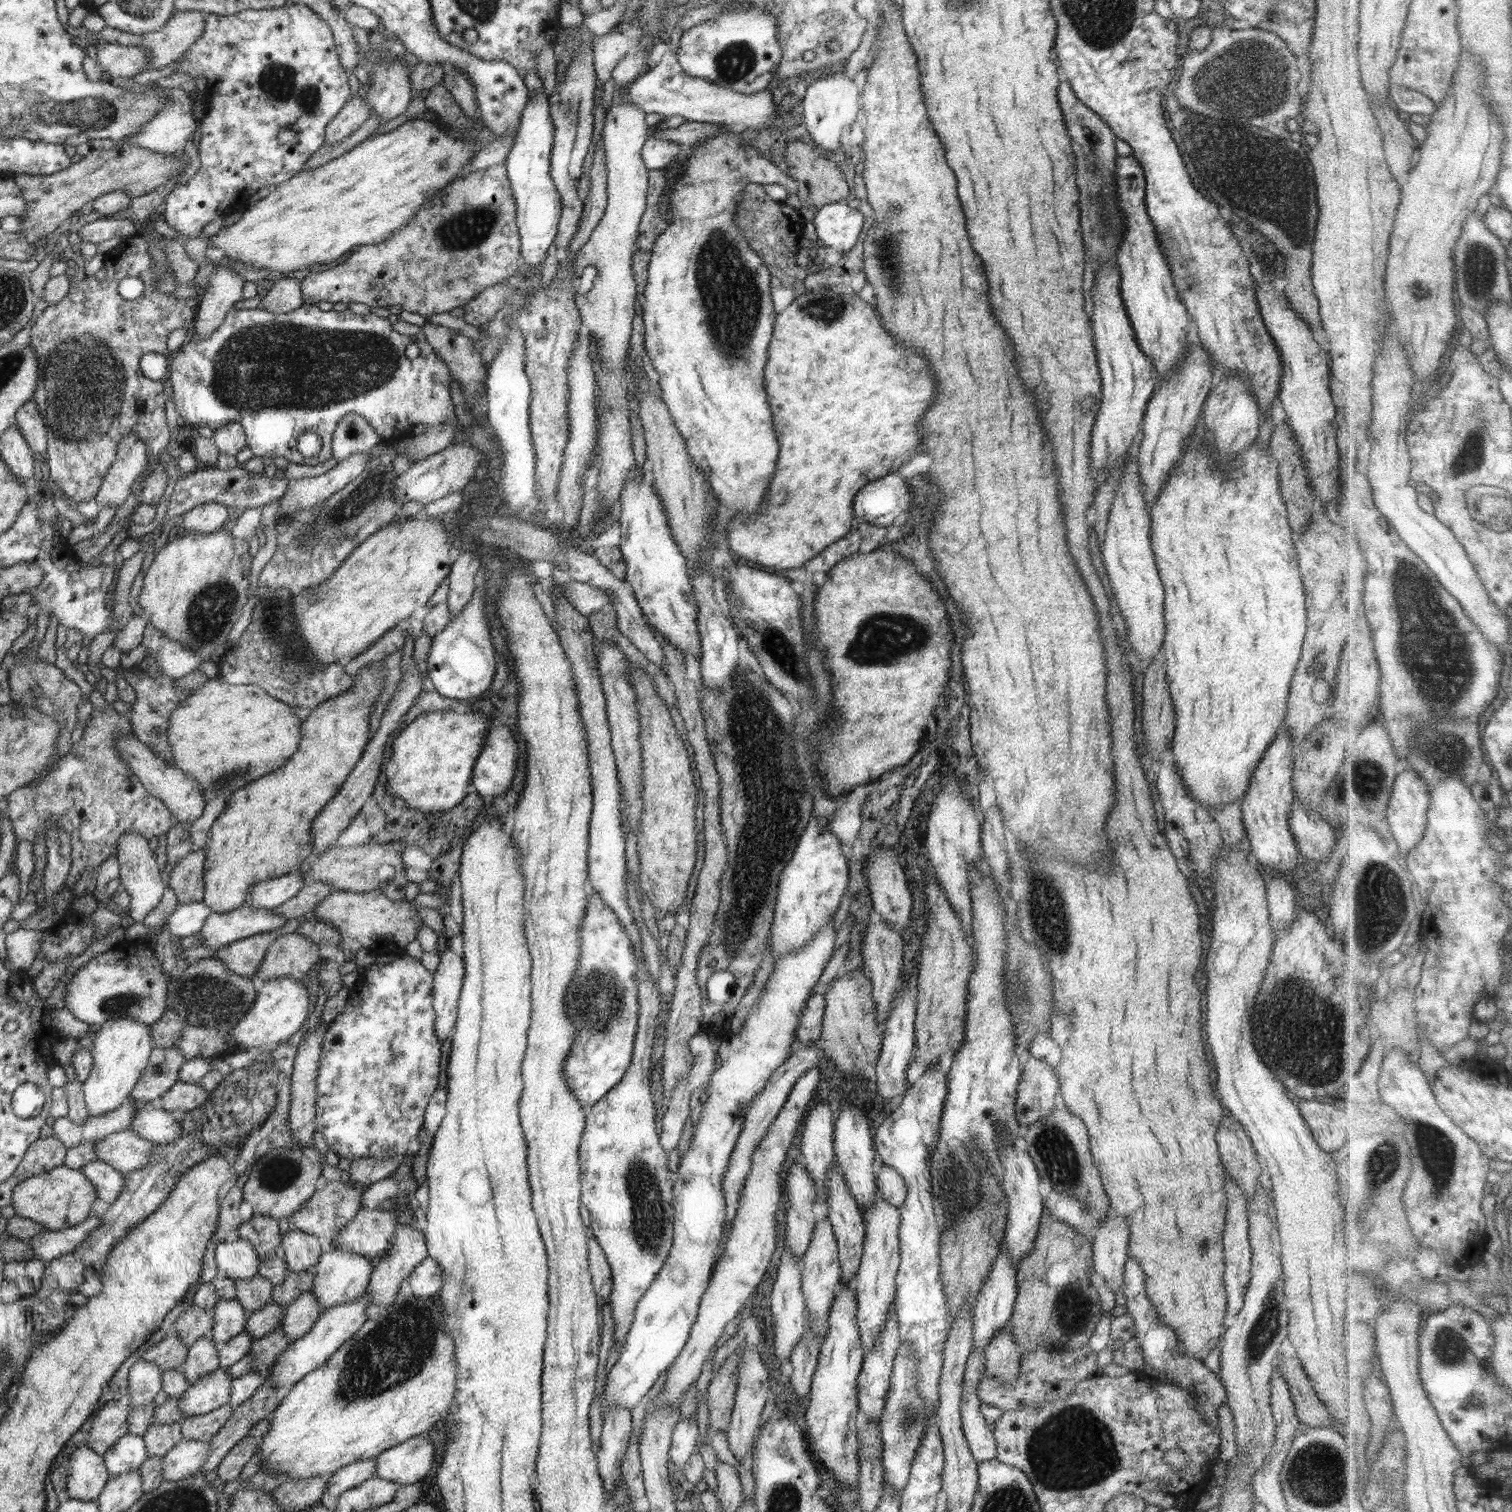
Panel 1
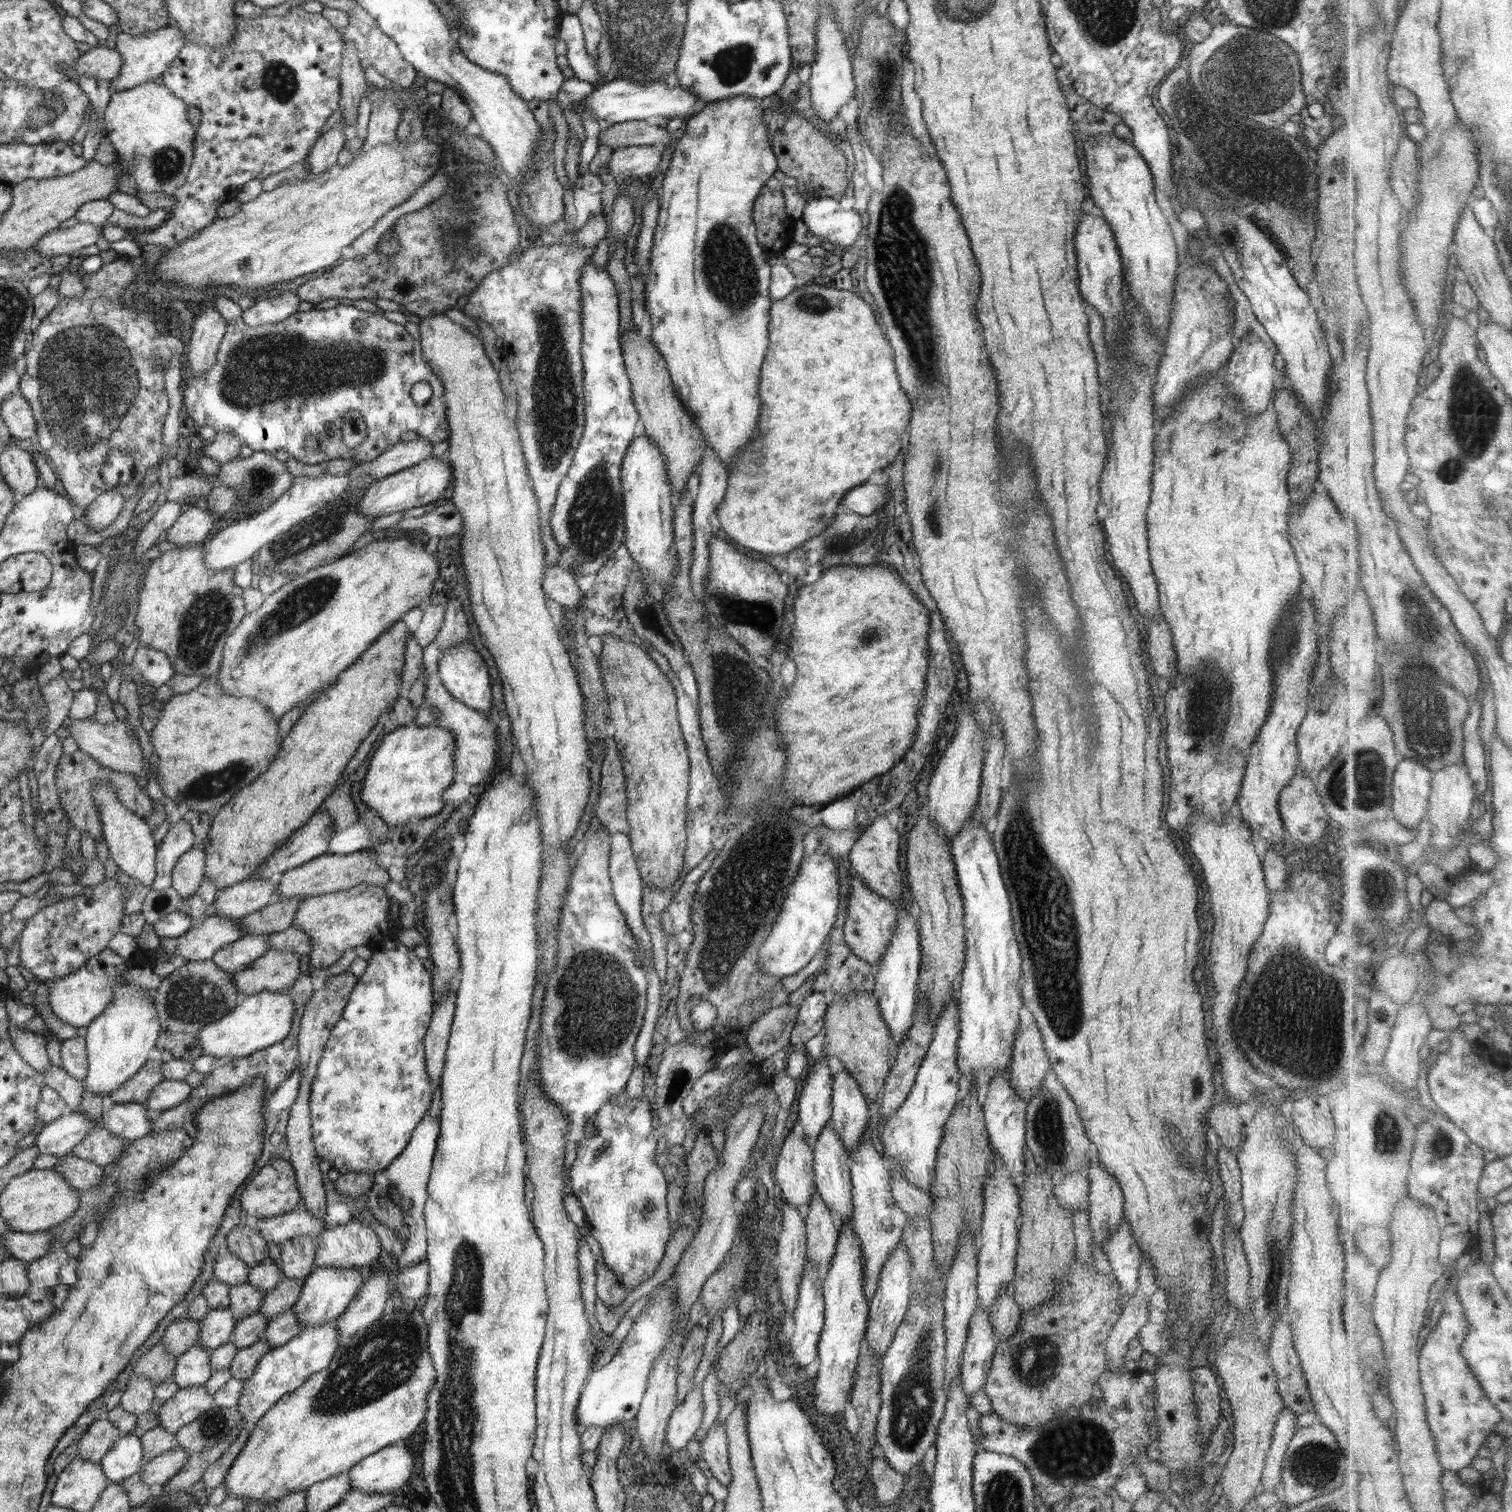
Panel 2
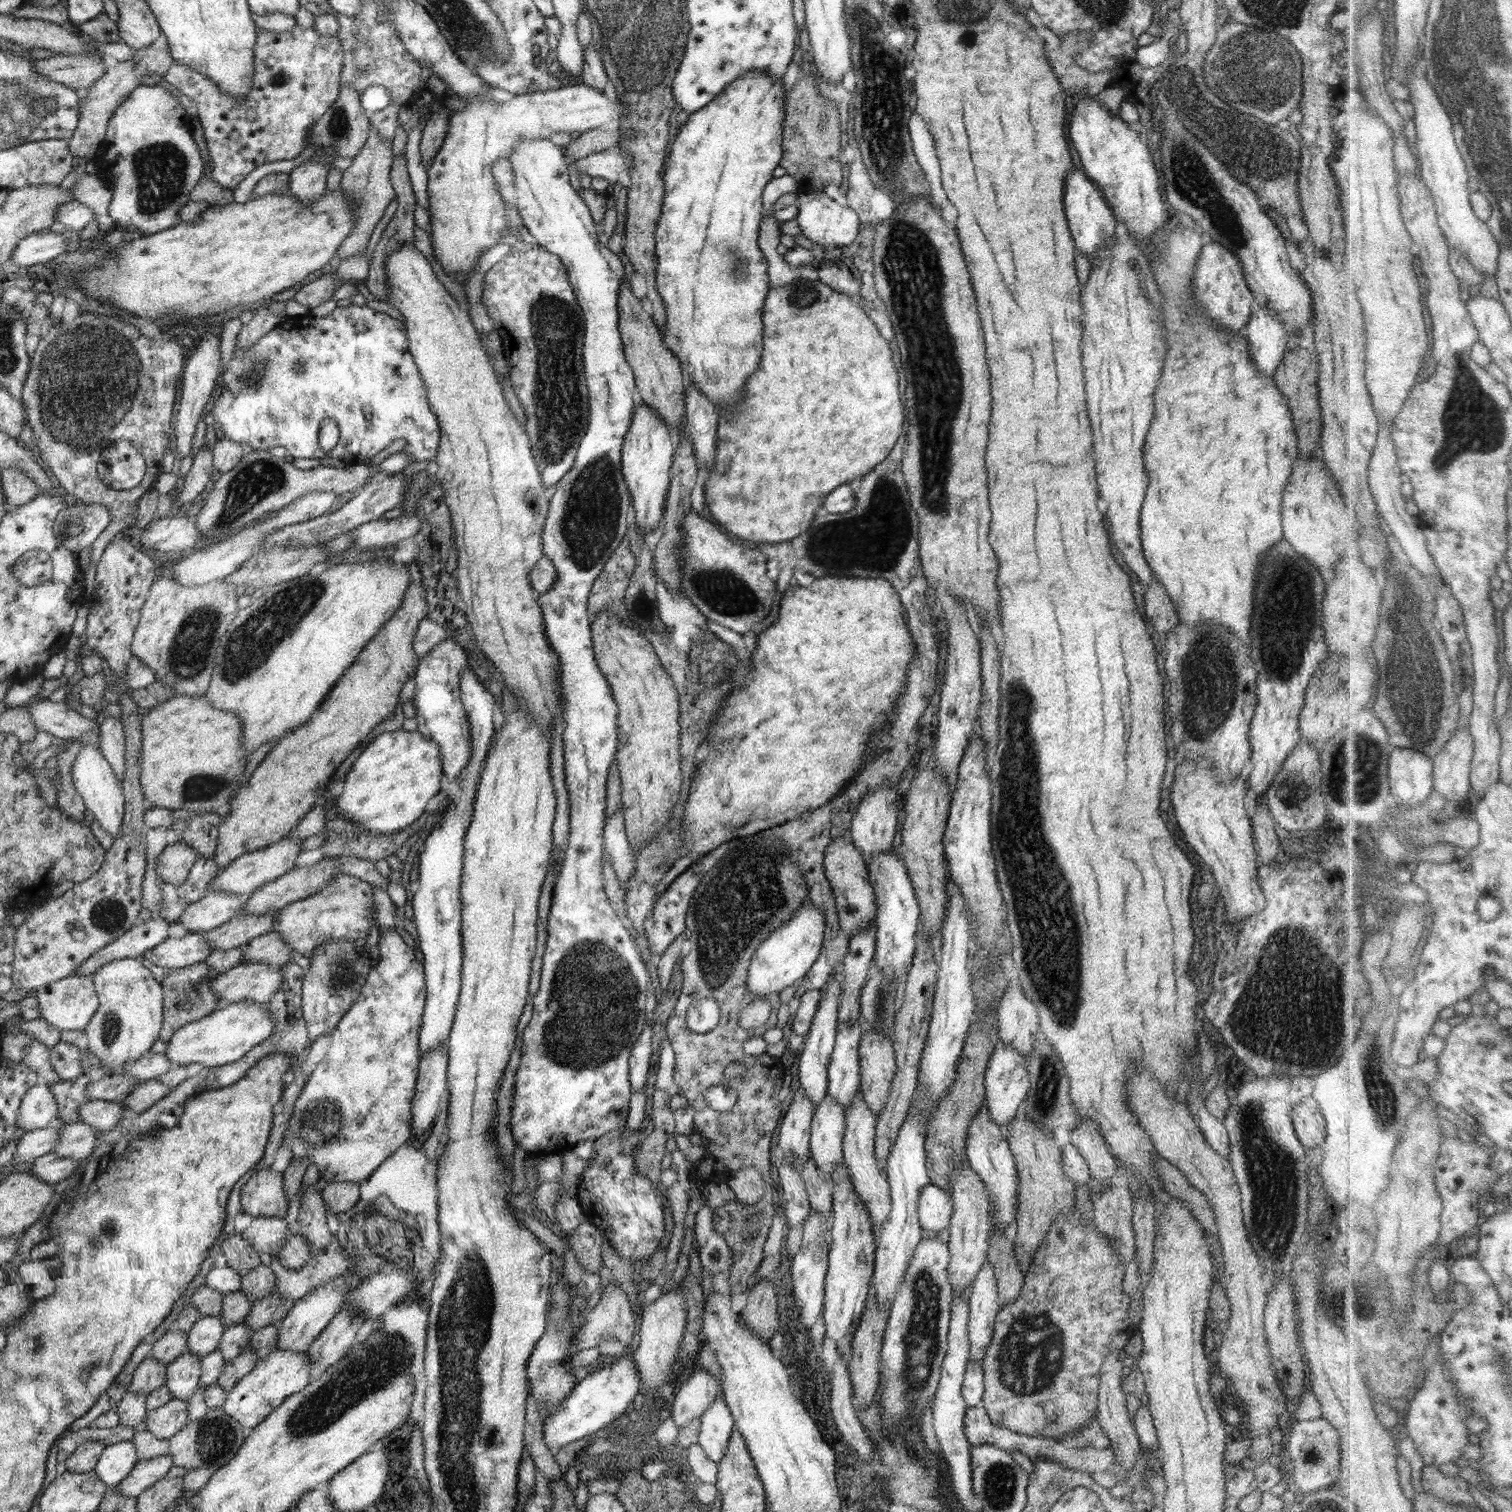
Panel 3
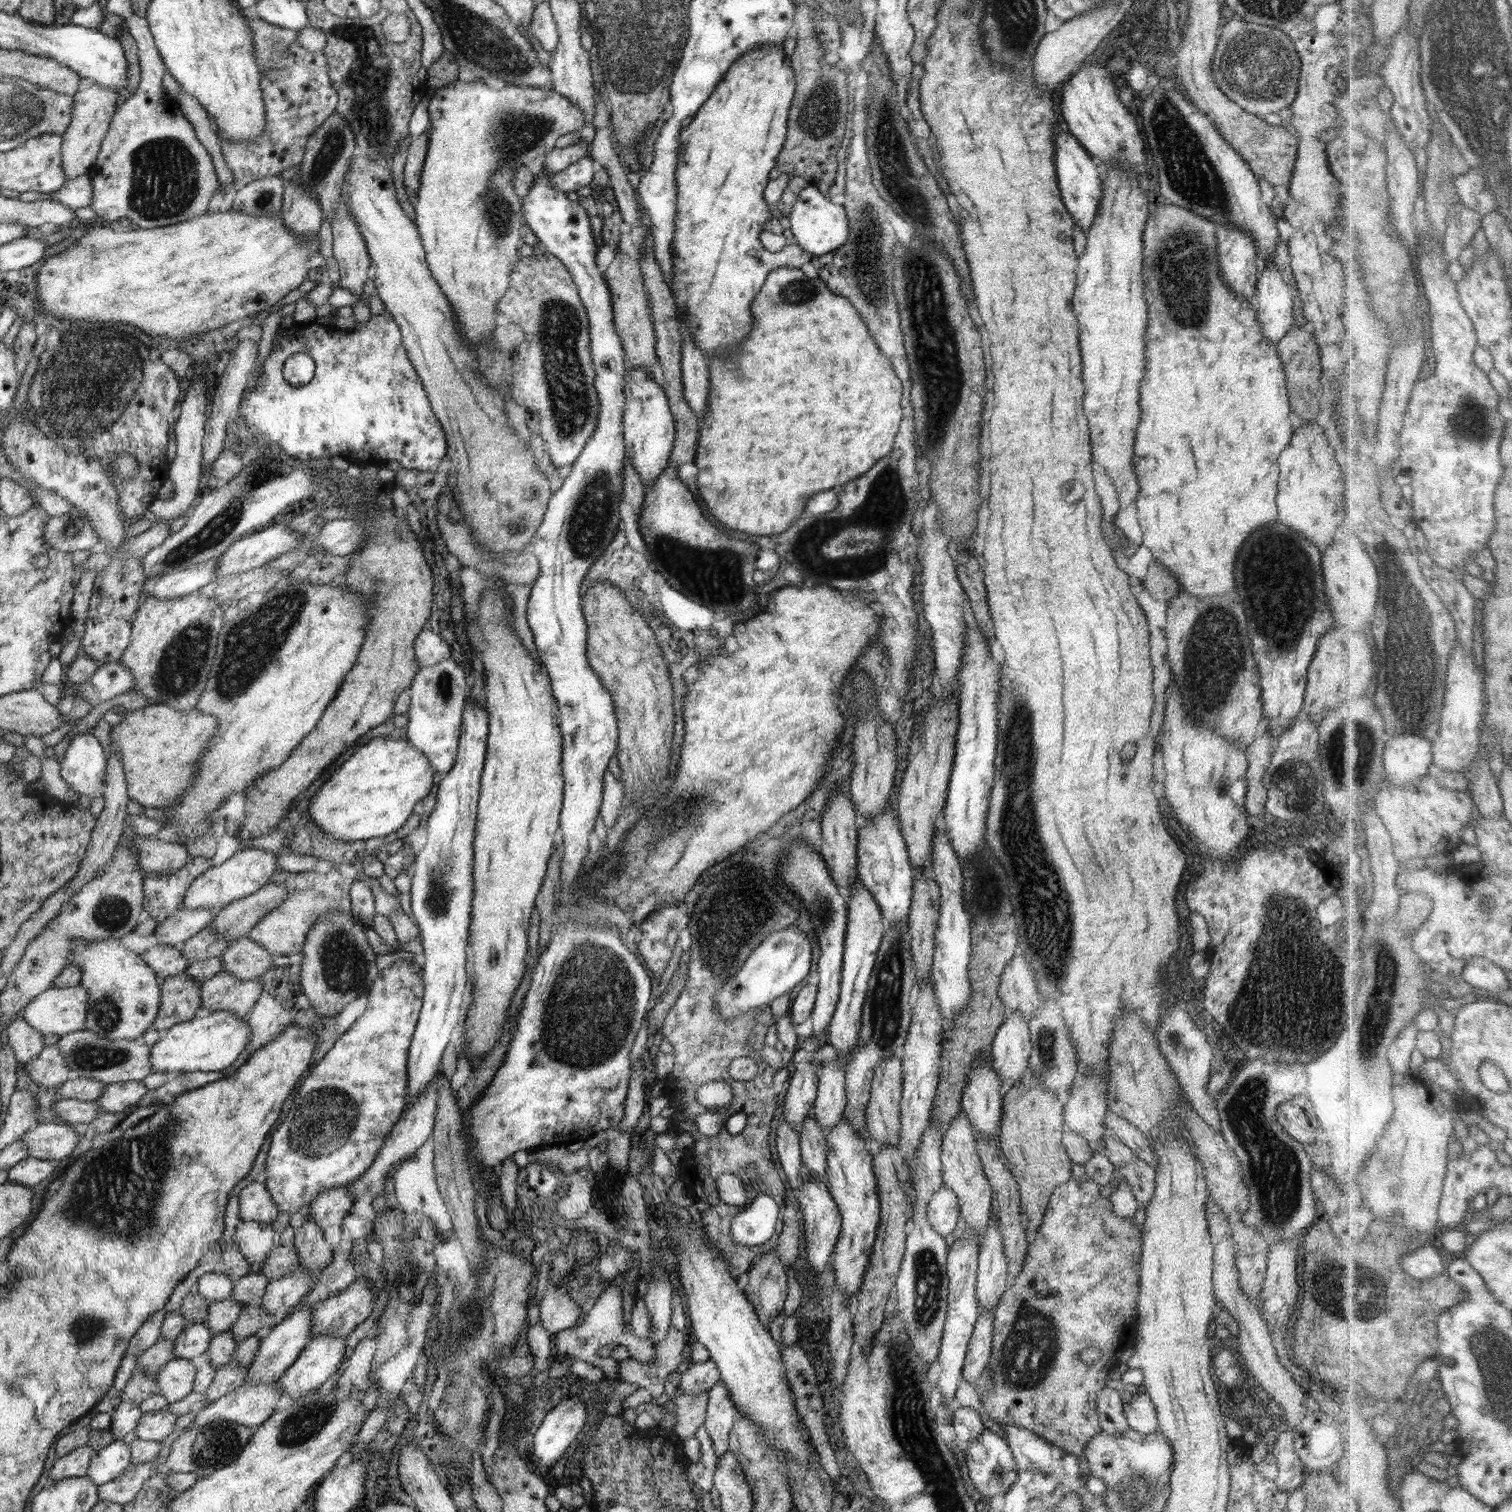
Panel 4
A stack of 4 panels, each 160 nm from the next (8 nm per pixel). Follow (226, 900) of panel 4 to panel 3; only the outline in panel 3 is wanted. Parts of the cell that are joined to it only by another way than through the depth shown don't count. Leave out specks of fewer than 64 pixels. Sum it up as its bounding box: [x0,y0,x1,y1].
[210,838,303,897]

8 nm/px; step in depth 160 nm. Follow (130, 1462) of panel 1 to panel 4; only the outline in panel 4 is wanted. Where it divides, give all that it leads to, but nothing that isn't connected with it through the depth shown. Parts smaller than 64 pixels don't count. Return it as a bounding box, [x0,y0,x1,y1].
[86,1441,132,1486]

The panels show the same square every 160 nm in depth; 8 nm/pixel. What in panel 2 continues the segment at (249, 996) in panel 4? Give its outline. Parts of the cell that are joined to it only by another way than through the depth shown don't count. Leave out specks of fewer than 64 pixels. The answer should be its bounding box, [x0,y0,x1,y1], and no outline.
[233,949,300,997]

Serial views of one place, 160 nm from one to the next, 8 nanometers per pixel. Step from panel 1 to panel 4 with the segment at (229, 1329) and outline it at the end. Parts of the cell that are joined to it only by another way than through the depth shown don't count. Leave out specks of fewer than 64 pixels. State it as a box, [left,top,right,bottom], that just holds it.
[174,1322,213,1360]

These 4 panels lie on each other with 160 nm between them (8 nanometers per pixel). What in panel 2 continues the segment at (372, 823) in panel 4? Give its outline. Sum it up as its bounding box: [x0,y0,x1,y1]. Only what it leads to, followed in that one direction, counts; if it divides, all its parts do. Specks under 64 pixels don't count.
[360,723,456,826]

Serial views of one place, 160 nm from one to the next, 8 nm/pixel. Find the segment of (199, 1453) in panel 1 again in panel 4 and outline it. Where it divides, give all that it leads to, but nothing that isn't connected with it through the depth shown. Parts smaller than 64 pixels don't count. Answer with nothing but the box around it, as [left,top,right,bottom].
[99,1461,156,1504]

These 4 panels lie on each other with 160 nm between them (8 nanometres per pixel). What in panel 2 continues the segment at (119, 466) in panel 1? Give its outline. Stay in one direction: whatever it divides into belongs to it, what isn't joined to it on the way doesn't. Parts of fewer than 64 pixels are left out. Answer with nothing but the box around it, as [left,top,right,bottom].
[85,489,126,532]

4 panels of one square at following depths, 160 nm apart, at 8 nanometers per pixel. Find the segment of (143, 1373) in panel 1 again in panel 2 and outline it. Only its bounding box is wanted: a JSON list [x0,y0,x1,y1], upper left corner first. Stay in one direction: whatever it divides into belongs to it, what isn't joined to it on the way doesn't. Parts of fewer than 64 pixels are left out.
[119,1373,155,1416]

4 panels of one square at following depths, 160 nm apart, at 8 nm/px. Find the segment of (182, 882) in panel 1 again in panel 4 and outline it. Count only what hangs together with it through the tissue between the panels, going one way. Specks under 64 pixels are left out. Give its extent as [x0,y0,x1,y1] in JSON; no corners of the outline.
[134,837,190,875]

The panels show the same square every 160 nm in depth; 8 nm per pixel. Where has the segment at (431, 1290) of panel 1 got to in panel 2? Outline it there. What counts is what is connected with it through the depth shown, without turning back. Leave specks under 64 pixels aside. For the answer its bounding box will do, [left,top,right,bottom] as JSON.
[389,1263,429,1300]

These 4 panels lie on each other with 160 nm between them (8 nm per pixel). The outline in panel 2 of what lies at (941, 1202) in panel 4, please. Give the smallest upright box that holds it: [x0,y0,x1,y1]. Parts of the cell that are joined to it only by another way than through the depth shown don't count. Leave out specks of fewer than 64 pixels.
[890,1173,933,1218]

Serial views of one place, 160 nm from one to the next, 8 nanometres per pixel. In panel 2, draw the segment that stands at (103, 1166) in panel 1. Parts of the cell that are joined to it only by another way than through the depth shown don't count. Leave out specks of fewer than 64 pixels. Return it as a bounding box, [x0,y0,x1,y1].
[53,1153,103,1191]

